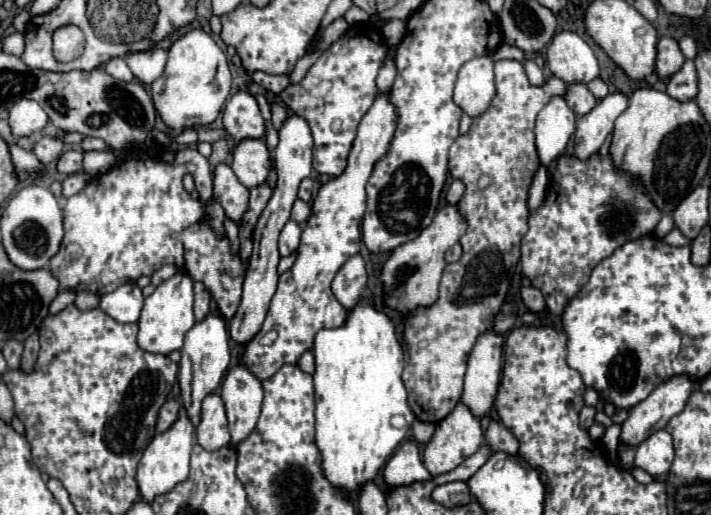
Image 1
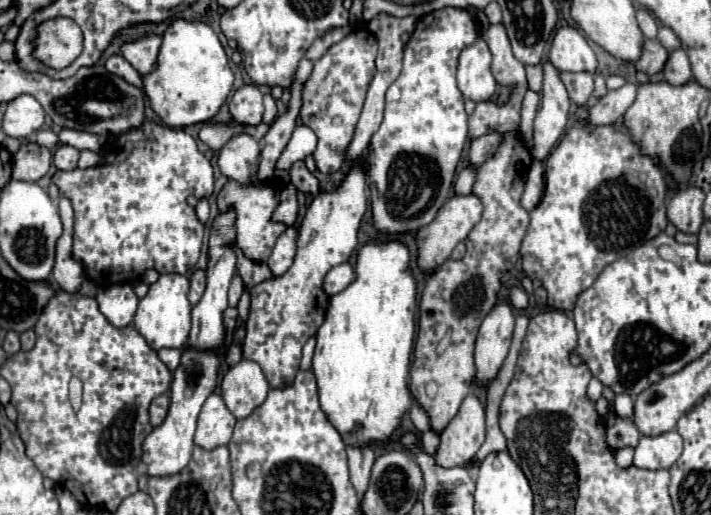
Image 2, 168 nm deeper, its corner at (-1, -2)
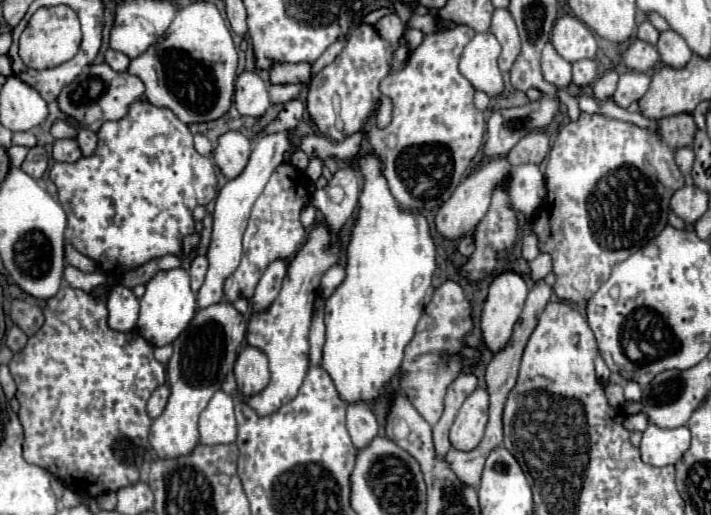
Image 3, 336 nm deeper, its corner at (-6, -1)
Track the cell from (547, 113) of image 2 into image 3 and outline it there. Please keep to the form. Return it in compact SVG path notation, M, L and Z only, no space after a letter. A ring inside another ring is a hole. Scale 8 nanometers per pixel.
M551 43L545 45L543 57L541 57L541 69L549 83L559 85L559 89L565 89L571 83L571 63L565 61Z

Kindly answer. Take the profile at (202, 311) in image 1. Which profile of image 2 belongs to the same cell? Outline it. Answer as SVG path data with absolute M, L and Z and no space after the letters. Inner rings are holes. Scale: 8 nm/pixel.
M196 270L190 278L190 292L188 292L188 300L192 306L196 306L200 302L204 290L206 290L206 276L202 270Z

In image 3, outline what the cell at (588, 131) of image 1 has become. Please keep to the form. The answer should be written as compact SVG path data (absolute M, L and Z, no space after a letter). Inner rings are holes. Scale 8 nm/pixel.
M637 71L623 73L619 77L619 85L613 93L615 103L619 107L629 107L633 101L639 101L647 93L649 83L651 83L651 75L647 75L647 73L637 73Z

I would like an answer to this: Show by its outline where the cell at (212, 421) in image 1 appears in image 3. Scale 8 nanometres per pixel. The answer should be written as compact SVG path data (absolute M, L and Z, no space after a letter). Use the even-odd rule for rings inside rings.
M217 391L209 405L203 409L201 417L201 443L219 445L233 443L237 437L237 423L233 413L233 399L225 391Z

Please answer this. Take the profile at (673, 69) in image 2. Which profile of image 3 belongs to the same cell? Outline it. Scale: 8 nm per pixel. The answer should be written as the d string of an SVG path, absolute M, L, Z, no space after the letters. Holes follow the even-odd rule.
M673 29L659 33L659 41L657 41L657 51L659 57L665 65L671 65L675 69L681 69L683 65L687 65L687 61L691 59L693 51L689 49L689 45L685 43L685 39L675 33Z

